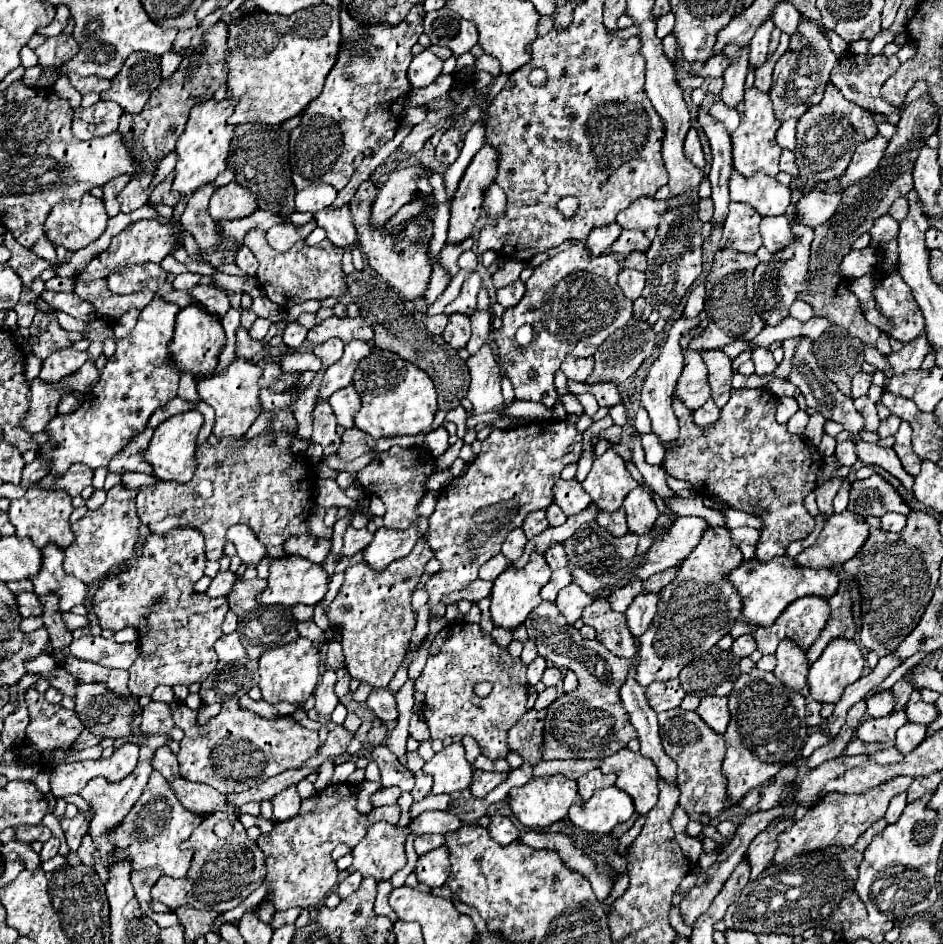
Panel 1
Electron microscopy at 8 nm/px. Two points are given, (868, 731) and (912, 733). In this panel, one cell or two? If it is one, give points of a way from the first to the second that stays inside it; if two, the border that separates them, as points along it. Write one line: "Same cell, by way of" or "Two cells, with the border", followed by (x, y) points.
Two cells, with the border (895, 740), (896, 733), (903, 726), (905, 726), (906, 721), (908, 721)

